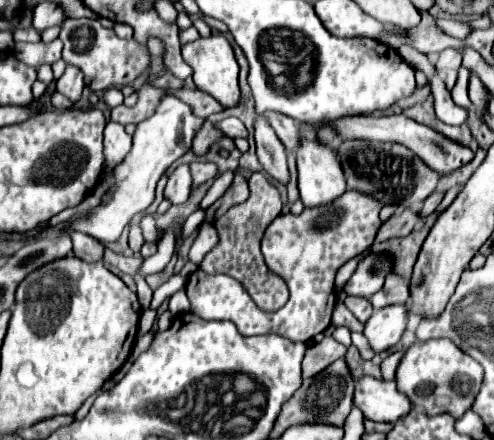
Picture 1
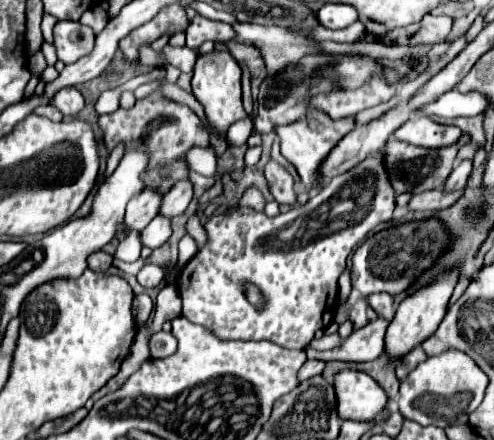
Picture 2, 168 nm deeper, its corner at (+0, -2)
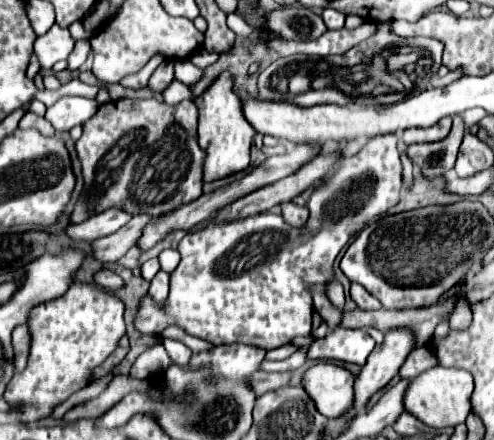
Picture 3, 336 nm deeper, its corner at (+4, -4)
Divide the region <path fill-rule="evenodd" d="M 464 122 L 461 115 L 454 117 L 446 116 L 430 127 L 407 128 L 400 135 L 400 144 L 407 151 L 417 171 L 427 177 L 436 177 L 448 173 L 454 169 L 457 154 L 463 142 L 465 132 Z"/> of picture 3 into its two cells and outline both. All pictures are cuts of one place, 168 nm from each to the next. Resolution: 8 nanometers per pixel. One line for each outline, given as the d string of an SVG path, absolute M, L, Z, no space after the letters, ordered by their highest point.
M448 115L430 127L407 128L400 135L400 144L407 146L417 143L439 142L448 136L452 123L453 117Z
M455 115L446 138L439 140L439 142L404 146L416 172L420 171L423 175L432 178L453 170L467 131L464 125L461 115Z

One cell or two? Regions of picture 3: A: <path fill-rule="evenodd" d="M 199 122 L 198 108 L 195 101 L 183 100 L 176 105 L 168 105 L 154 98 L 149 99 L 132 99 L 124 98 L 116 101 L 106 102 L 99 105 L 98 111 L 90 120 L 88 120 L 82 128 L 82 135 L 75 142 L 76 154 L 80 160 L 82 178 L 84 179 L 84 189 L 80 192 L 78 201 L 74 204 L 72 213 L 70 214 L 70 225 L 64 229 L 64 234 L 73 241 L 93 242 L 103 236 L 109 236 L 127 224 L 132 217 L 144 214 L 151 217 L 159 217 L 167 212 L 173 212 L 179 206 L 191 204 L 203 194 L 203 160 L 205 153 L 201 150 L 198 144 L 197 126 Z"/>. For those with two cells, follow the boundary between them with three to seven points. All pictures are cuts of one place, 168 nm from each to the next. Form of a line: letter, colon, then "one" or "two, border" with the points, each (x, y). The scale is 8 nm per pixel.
A: two, border (132, 216), (124, 208), (112, 206), (82, 221), (71, 223)

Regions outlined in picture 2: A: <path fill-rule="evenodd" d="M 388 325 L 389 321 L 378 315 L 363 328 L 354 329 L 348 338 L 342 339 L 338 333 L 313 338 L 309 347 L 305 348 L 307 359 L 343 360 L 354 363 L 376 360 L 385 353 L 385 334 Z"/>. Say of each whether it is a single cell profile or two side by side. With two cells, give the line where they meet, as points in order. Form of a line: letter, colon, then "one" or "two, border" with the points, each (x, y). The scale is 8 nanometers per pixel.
A: two, border (343, 339), (341, 344), (337, 344), (327, 350), (309, 347)

